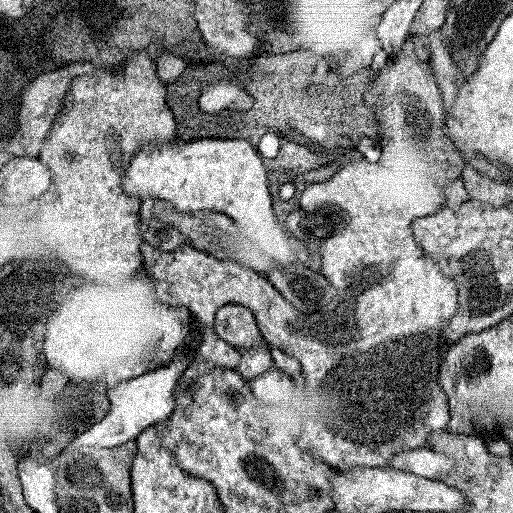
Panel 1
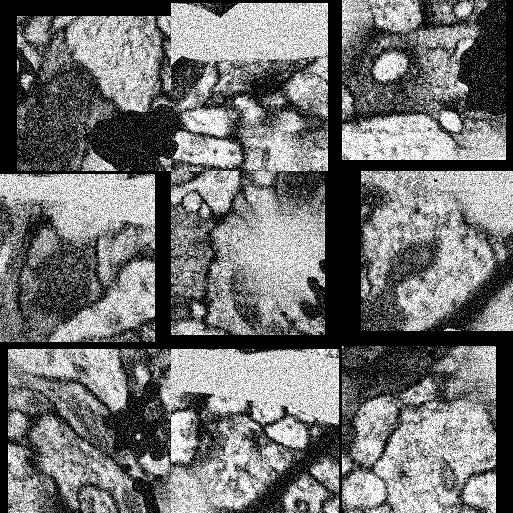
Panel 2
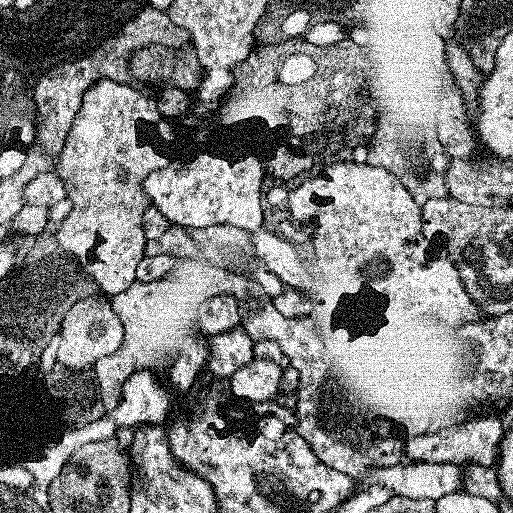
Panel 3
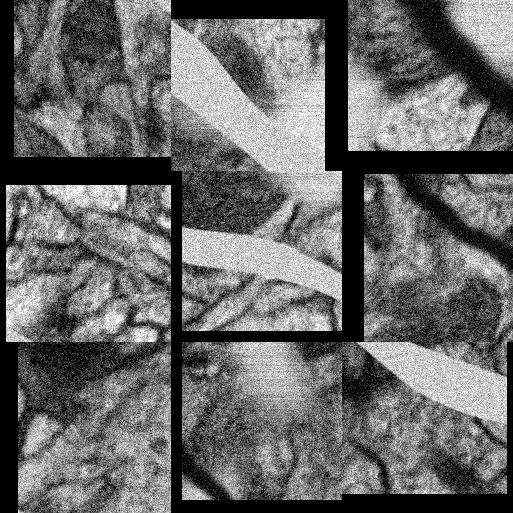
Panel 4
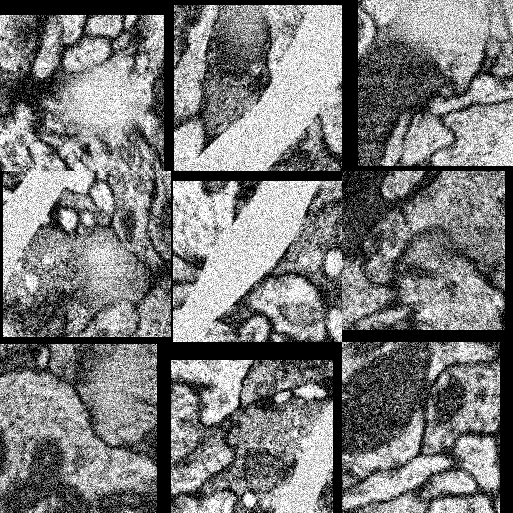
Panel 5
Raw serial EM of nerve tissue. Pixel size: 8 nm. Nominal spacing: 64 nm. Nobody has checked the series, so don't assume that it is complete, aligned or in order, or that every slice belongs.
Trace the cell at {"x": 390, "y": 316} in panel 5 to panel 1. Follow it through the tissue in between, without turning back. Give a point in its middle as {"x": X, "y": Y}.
{"x": 21, "y": 181}

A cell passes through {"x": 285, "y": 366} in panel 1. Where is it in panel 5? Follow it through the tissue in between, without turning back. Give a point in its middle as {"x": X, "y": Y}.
{"x": 108, "y": 21}

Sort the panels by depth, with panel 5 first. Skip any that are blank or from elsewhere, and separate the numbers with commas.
5, 4, 3, 2, 1

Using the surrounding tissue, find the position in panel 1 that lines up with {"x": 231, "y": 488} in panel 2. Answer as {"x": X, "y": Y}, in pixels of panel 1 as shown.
{"x": 205, "y": 452}

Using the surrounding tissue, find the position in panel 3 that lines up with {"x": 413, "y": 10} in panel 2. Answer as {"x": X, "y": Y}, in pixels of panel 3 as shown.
{"x": 239, "y": 35}

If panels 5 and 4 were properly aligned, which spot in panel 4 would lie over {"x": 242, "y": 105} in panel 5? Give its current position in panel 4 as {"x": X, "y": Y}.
{"x": 105, "y": 92}

